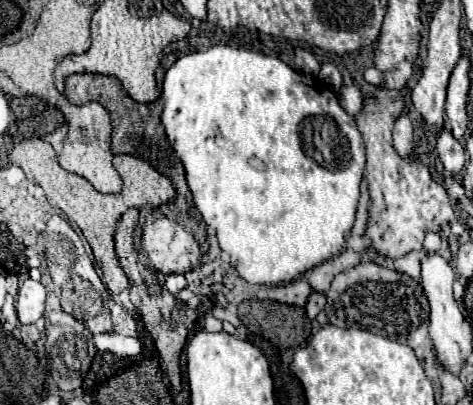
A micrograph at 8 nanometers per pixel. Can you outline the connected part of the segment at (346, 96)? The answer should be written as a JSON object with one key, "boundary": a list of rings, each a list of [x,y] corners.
{"boundary":[[[351,85],[351,87],[343,87],[341,91],[339,91],[339,103],[341,103],[341,107],[349,113],[349,115],[359,115],[361,113],[361,107],[363,107],[363,95],[361,95],[361,91],[355,87],[355,85]]]}

